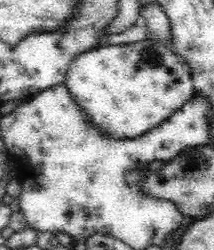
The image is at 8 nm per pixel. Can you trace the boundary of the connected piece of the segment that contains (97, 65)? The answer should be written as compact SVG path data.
M149 42L98 46L79 55L68 70L66 86L73 99L106 135L133 139L171 117L195 94L190 67L169 46Z

